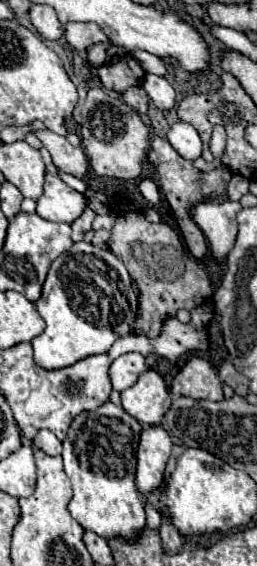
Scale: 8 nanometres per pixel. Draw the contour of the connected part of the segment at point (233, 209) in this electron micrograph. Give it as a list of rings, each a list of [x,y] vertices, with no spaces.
[[[225,201],[225,203],[199,203],[193,209],[193,221],[201,227],[209,241],[209,249],[215,261],[223,263],[237,239],[237,211],[241,203]]]

